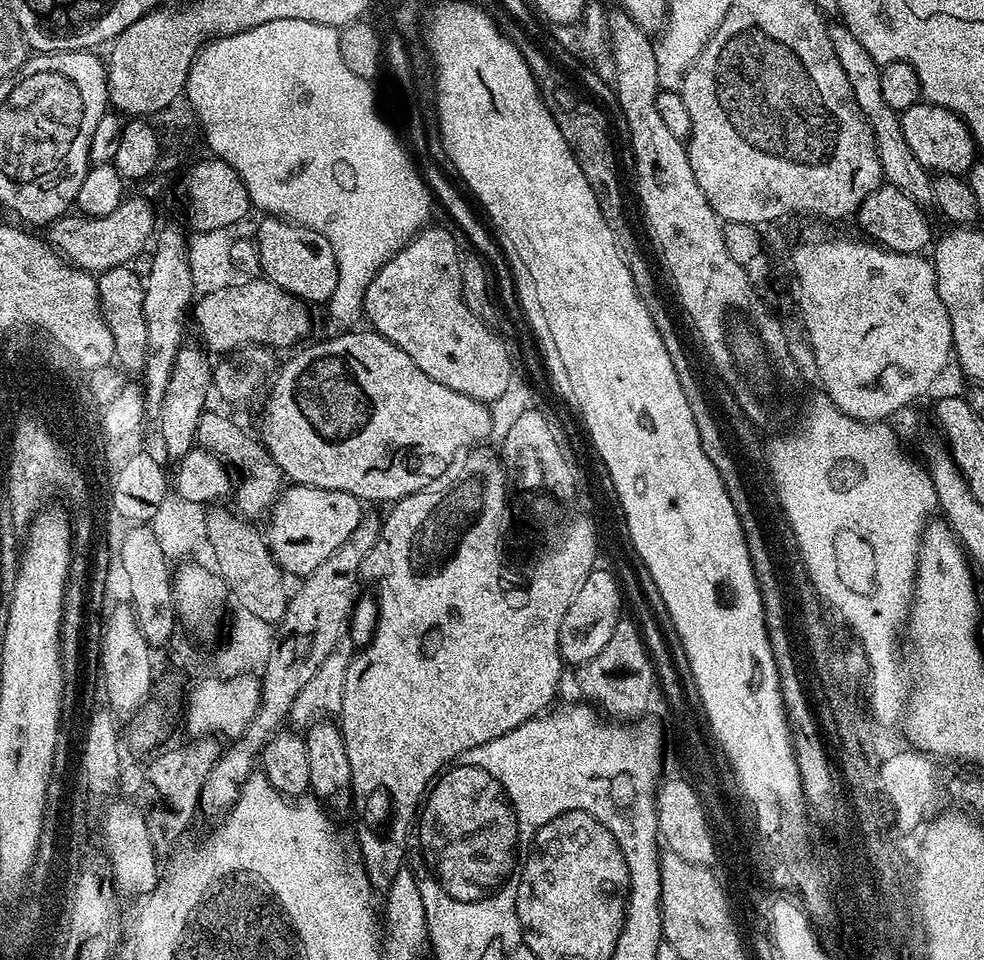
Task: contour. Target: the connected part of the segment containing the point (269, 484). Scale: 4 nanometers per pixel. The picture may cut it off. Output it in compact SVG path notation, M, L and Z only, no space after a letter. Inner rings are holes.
M205 410L196 431L196 444L199 447L214 453L219 460L223 460L237 473L240 471L244 475L241 480L239 477L238 483L235 485L234 497L236 496L237 504L235 507L245 518L257 518L256 516L260 515L263 517L275 504L277 496L282 491L280 467L274 462L274 458L268 453L268 449L264 447L263 443L255 435L252 436L247 436L230 417L223 416L220 412L212 412L212 410Z

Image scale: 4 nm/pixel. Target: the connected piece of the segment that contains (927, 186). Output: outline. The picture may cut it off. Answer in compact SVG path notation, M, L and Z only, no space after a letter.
M843 22L836 23L833 23L828 30L830 43L834 45L834 54L838 54L838 62L842 66L842 70L846 70L850 90L854 90L854 98L858 102L866 122L872 127L874 142L878 150L878 162L882 166L884 180L890 186L902 190L902 194L906 194L916 204L931 205L933 177L928 169L922 166L922 162L918 162L918 158L914 158L910 146L906 146L906 134L902 134L900 113L892 109L890 102L886 102L886 98L882 98L881 65L876 64L874 58L870 58L866 46L862 46L862 42L858 42L858 38L847 25Z

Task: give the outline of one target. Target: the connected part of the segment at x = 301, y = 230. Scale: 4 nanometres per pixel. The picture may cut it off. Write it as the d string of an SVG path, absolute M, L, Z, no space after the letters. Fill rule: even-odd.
M264 218L259 221L254 243L260 256L259 271L282 290L312 306L335 297L338 262L330 242L313 228L283 218Z

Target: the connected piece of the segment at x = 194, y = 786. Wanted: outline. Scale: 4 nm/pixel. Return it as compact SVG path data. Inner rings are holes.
M202 736L188 743L192 744L158 753L144 768L144 780L153 798L160 803L157 812L149 811L146 816L152 845L158 854L170 851L183 838L192 819L198 816L202 786L206 778L210 778L210 770L222 751L221 741L215 736Z

